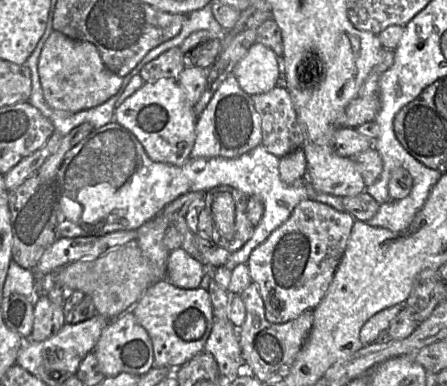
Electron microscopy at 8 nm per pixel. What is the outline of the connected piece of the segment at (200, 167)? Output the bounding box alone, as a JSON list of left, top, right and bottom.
[57,121,309,269]

